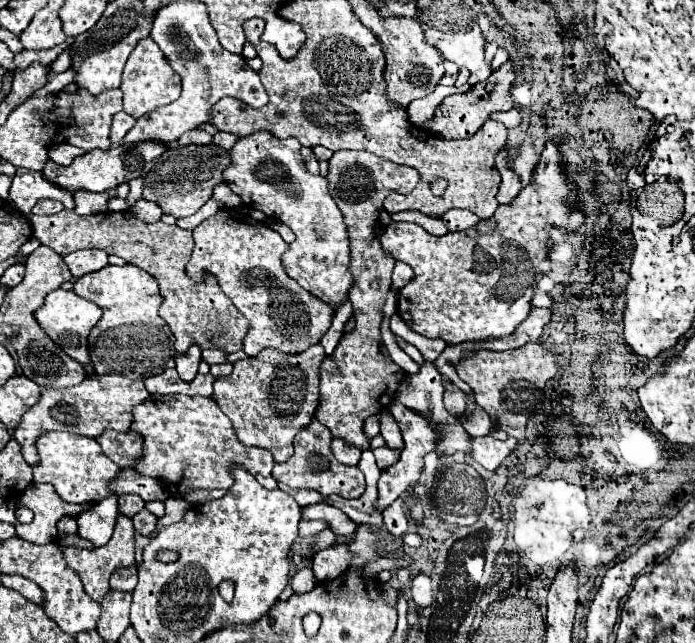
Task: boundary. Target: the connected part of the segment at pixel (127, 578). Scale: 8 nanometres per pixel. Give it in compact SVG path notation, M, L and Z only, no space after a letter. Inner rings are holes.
M136 566L114 570L114 574L110 576L110 588L122 590L122 592L132 592L136 588L136 582L138 582L138 574L136 572L138 572Z

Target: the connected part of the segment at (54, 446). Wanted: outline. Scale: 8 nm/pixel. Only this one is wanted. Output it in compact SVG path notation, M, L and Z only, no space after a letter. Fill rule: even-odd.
M46 432L38 438L40 464L34 466L34 482L48 482L64 502L98 504L110 496L110 484L120 466L114 464L94 438L76 436L70 432Z

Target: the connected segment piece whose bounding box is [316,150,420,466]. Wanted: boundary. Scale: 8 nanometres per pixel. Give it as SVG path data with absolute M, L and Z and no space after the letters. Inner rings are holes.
M338 150L330 160L330 172L328 172L330 194L334 196L338 208L342 210L350 234L350 248L352 248L350 270L356 280L350 292L350 302L354 306L356 328L342 336L334 352L334 358L328 356L322 362L320 404L316 408L316 420L322 422L332 432L334 436L332 452L342 464L348 466L356 466L362 450L370 446L370 440L362 432L364 420L380 412L380 408L388 408L396 398L394 392L398 392L400 382L406 380L406 372L396 362L392 362L380 336L380 324L384 318L382 306L386 304L386 296L392 284L392 270L396 264L396 260L390 258L390 254L386 254L380 244L382 230L386 230L386 226L382 224L384 218L382 202L390 192L398 192L398 194L412 192L418 180L420 176L414 168L394 164L370 152ZM348 442L354 446L350 446ZM356 446L362 450L358 450Z

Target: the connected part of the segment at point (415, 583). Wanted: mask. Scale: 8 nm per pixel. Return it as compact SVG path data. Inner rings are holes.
M418 574L412 578L412 584L410 584L410 594L412 594L412 600L426 608L432 604L432 582L426 574Z

